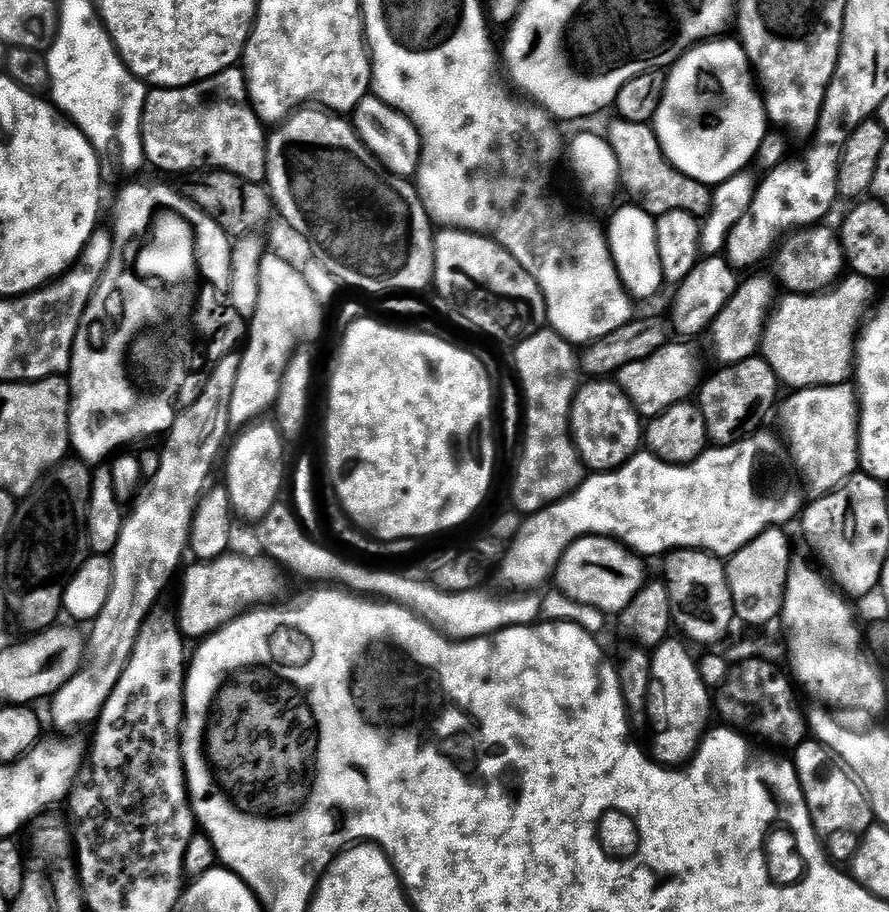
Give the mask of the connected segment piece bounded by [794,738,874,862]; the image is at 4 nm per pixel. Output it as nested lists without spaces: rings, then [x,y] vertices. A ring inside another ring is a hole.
[[[806,738],[794,749],[794,756],[796,773],[816,835],[833,861],[851,861],[862,838],[873,827],[872,803],[861,788],[860,781],[848,771],[840,757],[827,744],[815,738]]]

